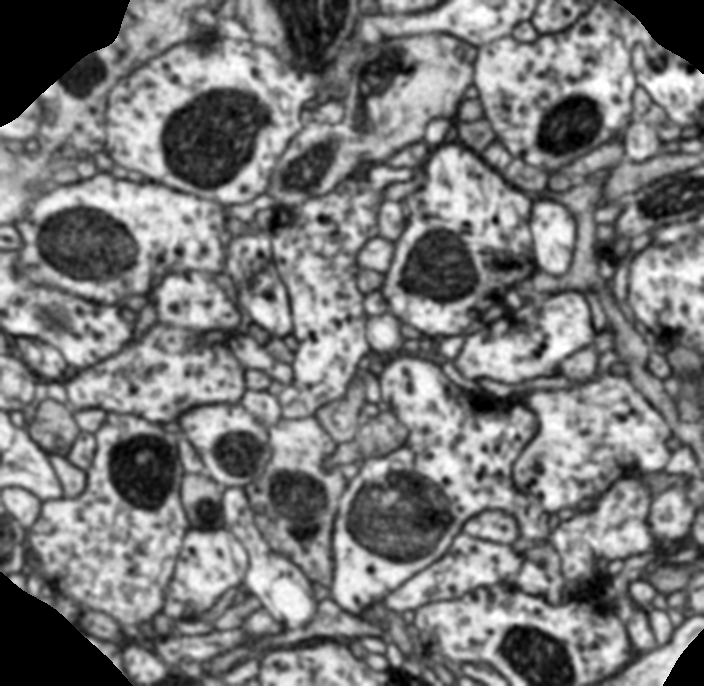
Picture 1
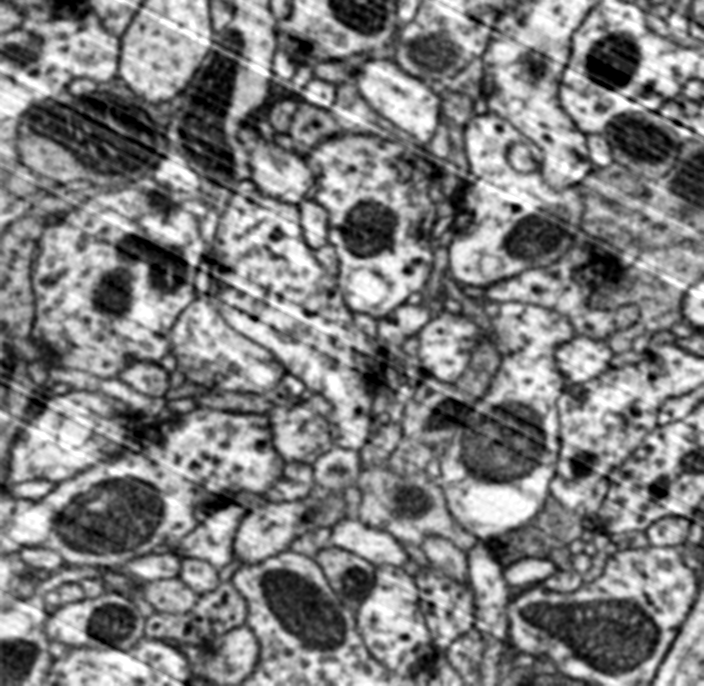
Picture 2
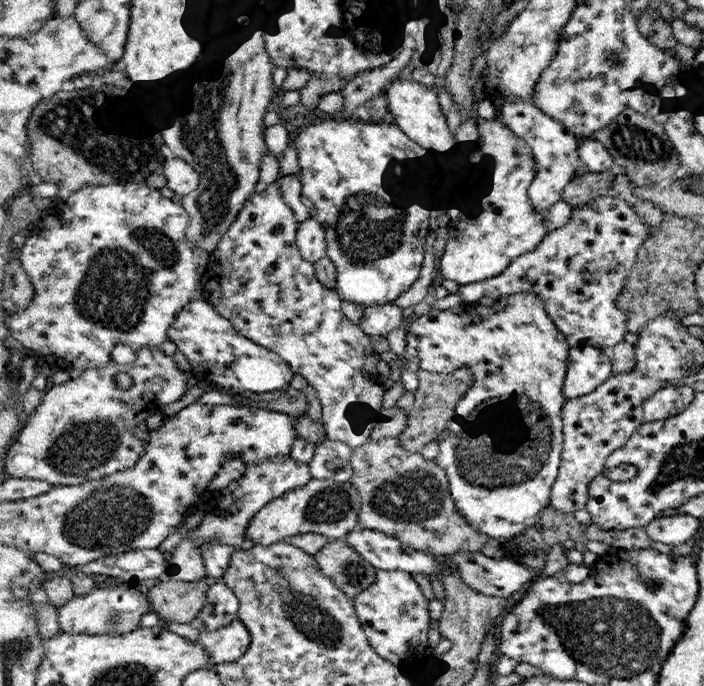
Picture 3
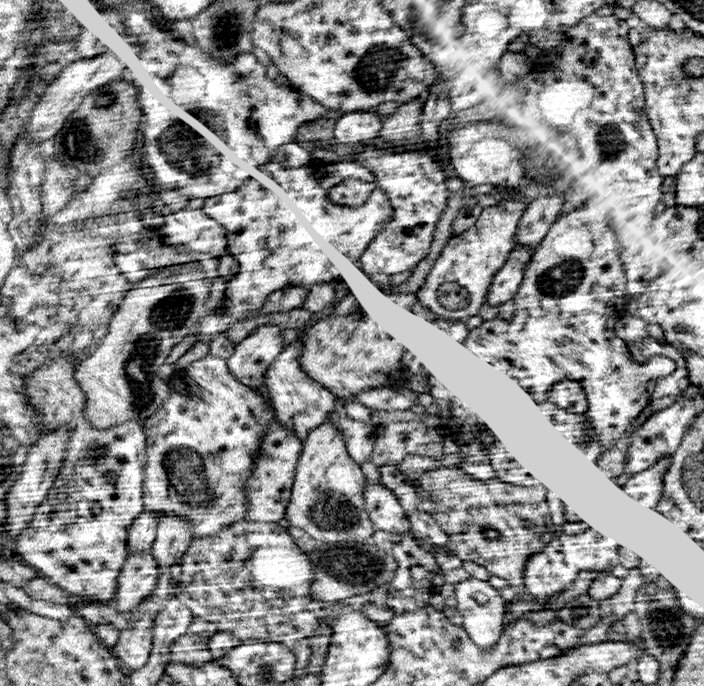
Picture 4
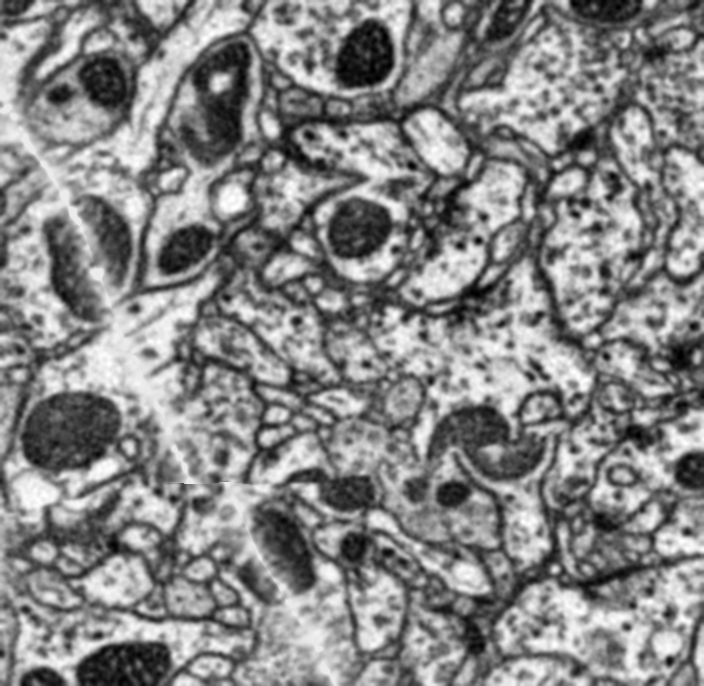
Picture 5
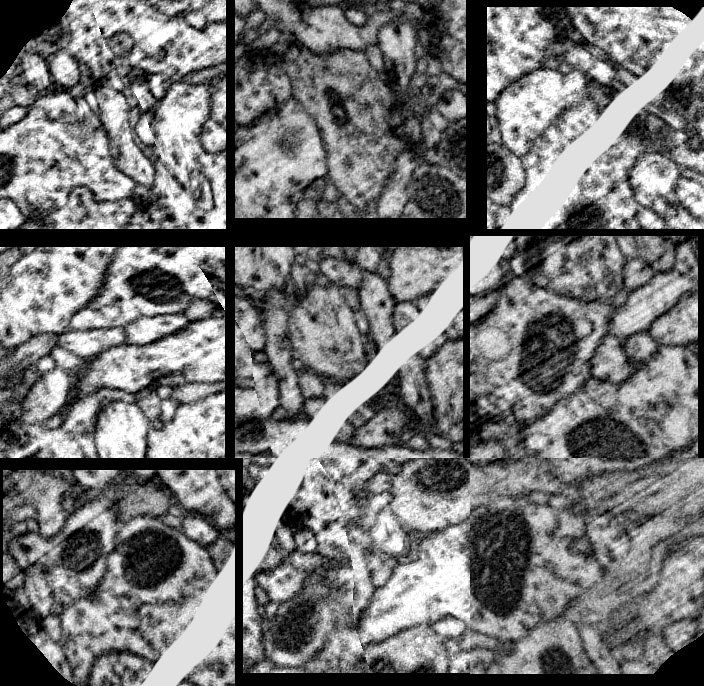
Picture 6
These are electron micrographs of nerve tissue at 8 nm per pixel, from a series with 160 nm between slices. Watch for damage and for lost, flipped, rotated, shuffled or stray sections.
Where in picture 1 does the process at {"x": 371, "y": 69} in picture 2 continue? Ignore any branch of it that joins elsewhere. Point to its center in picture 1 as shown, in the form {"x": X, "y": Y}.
{"x": 554, "y": 229}

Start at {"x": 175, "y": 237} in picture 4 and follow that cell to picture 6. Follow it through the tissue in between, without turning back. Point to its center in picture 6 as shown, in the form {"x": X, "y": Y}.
{"x": 386, "y": 534}

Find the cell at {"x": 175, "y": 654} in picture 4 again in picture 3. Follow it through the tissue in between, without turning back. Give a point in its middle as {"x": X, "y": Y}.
{"x": 182, "y": 602}

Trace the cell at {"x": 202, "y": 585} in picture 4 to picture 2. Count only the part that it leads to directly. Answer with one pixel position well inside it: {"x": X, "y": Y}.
{"x": 315, "y": 678}

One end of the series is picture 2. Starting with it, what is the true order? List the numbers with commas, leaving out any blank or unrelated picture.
2, 3, 1, 5, 6, 4

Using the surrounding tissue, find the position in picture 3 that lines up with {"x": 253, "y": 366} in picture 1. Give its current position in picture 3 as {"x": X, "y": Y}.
{"x": 293, "y": 426}

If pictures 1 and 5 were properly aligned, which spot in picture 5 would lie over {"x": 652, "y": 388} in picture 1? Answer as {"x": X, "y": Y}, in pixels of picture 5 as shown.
{"x": 596, "y": 195}

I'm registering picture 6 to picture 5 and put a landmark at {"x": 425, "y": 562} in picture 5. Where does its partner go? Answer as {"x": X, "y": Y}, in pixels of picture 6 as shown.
{"x": 426, "y": 89}

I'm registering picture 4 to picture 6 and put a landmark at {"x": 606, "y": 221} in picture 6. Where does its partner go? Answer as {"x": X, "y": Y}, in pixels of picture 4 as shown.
{"x": 256, "y": 612}

